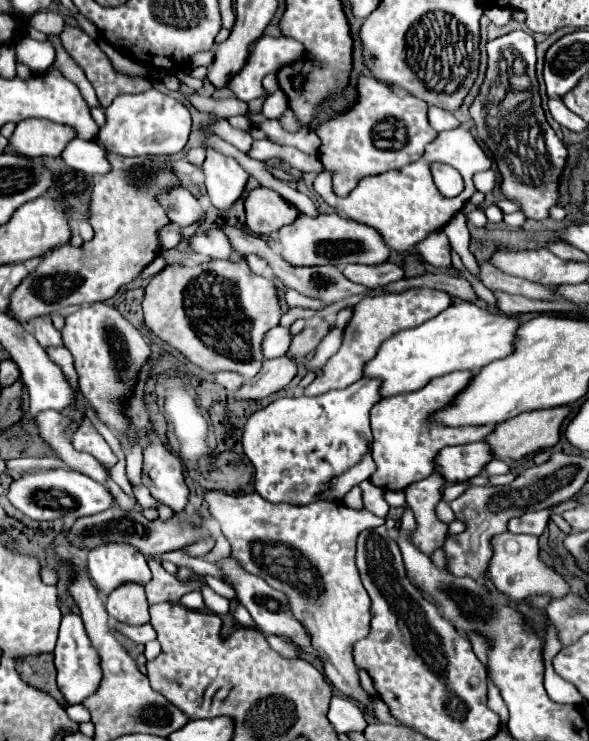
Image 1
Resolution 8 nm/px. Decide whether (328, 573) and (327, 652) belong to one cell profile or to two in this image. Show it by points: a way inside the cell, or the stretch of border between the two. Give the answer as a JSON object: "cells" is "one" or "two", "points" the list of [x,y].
{"cells":"one","points":[[324,613]]}

